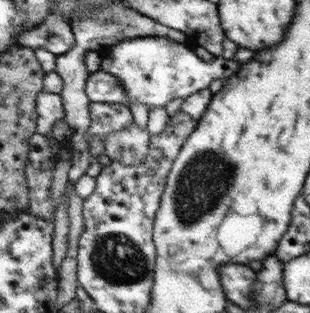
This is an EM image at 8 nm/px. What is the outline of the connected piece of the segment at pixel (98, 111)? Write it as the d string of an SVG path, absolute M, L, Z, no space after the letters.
M90 102L89 110L91 125L86 131L86 139L105 139L106 135L114 131L129 128L132 123L130 108L122 103L93 103Z

